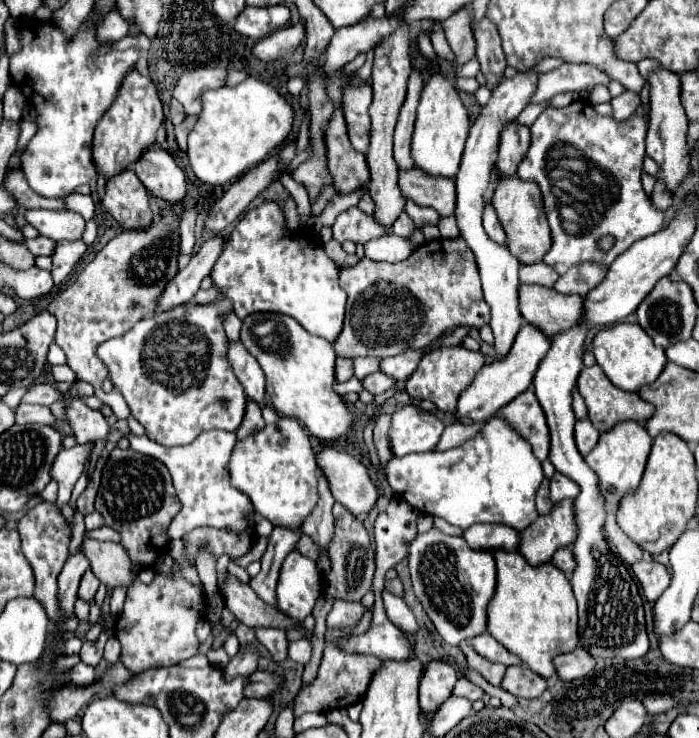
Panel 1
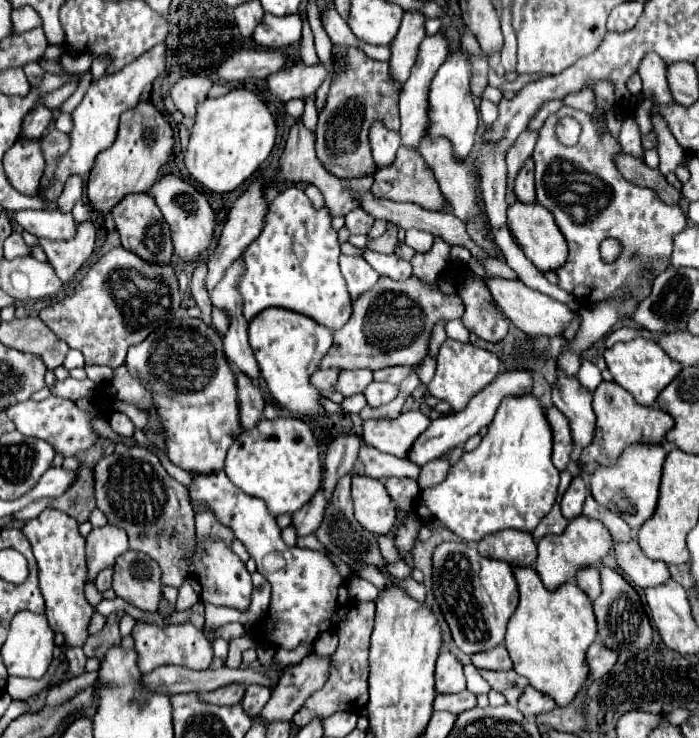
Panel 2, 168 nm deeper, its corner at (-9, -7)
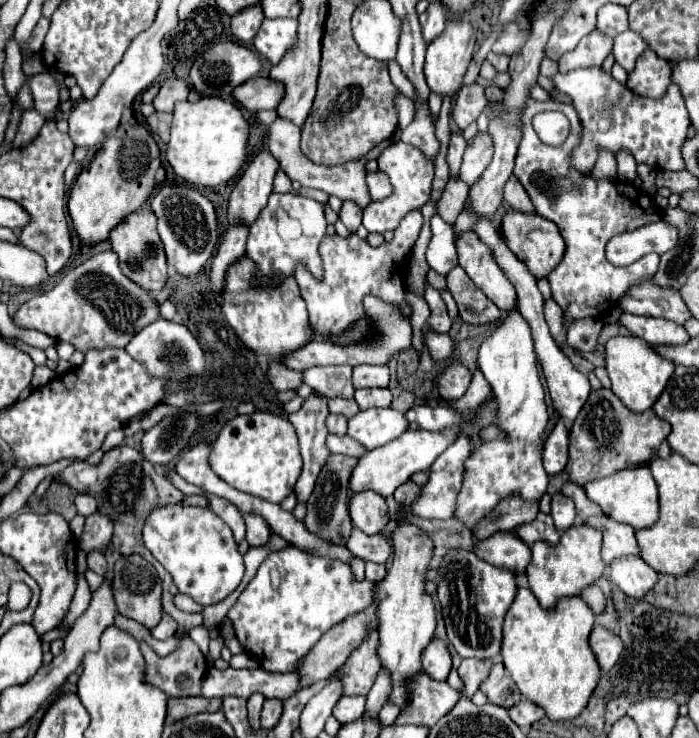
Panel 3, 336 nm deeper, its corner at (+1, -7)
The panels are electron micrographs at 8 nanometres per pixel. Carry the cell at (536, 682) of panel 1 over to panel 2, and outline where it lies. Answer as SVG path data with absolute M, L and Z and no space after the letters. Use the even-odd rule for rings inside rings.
M526 686L518 700L518 708L522 710L524 716L538 716L542 712L550 712L554 706L556 706L556 702L548 694L544 694L532 686Z

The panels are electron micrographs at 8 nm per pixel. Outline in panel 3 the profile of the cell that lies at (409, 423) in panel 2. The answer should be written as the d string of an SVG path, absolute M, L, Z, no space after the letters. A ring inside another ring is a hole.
M394 408L362 410L348 420L348 436L360 442L366 450L374 450L392 442L406 428L408 420Z

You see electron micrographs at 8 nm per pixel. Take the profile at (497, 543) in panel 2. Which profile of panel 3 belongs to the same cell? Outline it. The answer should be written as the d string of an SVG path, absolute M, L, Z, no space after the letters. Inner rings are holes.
M498 532L488 540L480 540L474 546L474 554L480 556L480 560L484 562L498 568L506 568L514 574L524 574L532 558L528 544L524 544L512 532Z

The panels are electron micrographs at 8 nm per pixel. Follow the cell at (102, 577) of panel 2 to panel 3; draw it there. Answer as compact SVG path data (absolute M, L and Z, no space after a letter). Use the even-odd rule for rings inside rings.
M100 550L88 552L88 568L94 570L96 574L104 576L106 574L106 556L104 556L104 552L100 552Z

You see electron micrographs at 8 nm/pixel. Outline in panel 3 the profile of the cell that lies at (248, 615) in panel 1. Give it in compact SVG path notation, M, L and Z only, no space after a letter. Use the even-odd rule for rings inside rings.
M186 504L156 506L152 510L152 514L146 518L142 536L144 536L146 548L152 552L152 556L172 574L178 592L192 596L202 606L210 606L210 604L216 604L216 602L224 600L230 592L236 590L236 586L240 584L240 580L244 576L242 554L238 552L238 544L234 542L232 530L210 508L186 506Z

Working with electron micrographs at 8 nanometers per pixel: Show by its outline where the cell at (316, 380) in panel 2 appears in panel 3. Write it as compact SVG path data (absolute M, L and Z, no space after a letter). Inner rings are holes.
M278 362L268 364L266 376L268 376L268 380L270 380L270 384L272 384L272 388L276 392L294 390L294 388L298 388L302 384L302 374L300 372L284 368L284 364L278 364Z

